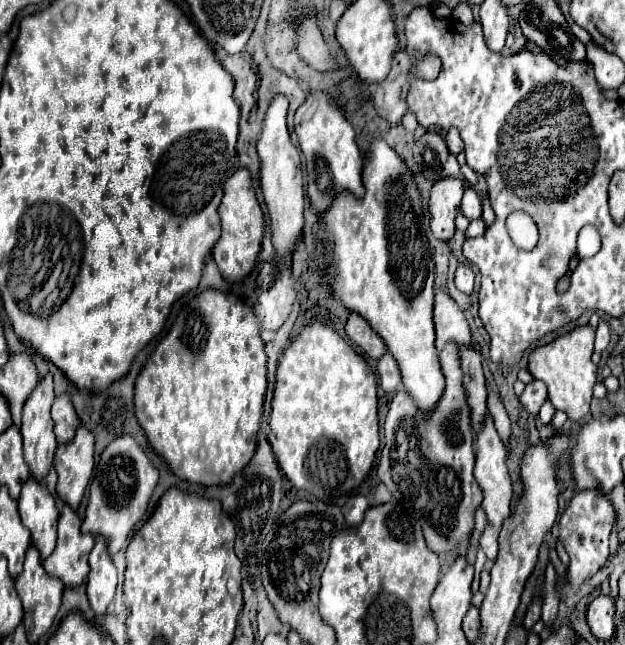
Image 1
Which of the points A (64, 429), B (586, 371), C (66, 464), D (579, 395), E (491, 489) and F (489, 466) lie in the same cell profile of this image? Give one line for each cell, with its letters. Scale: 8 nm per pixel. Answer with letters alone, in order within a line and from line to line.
A
B D
C
E F

